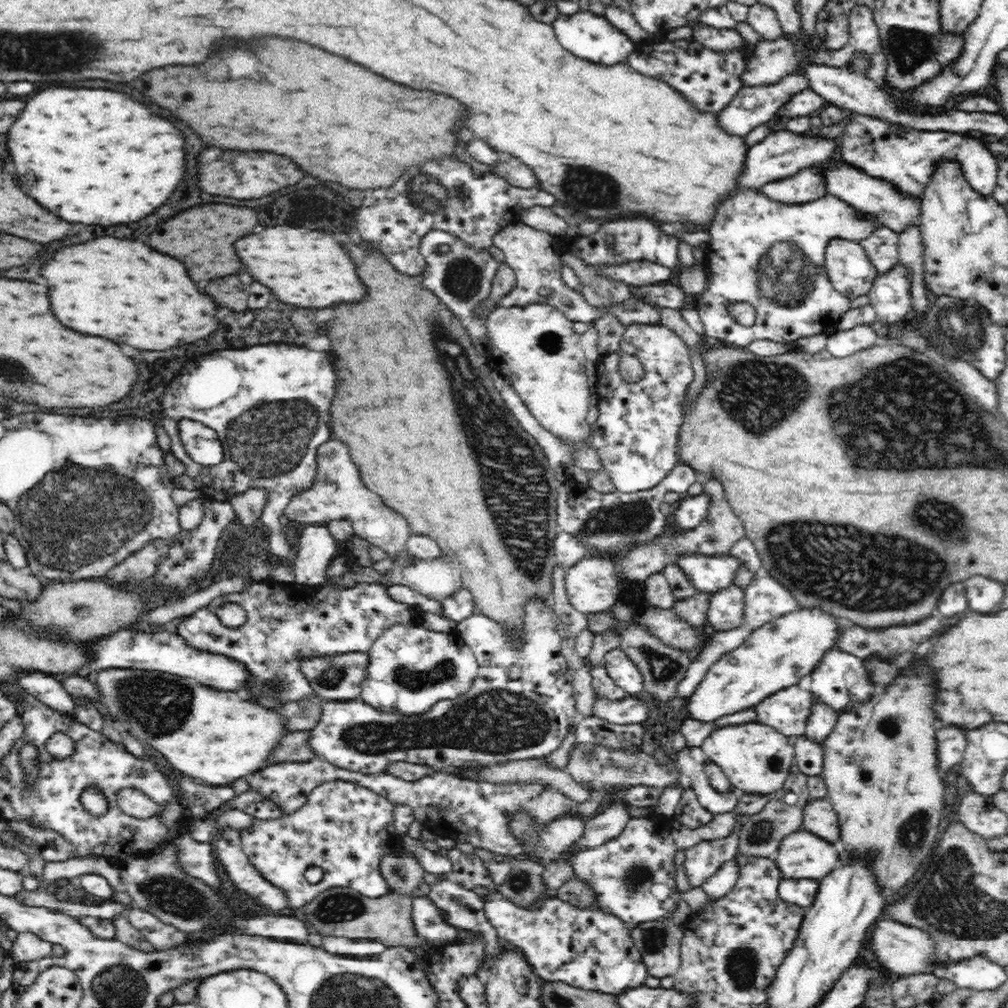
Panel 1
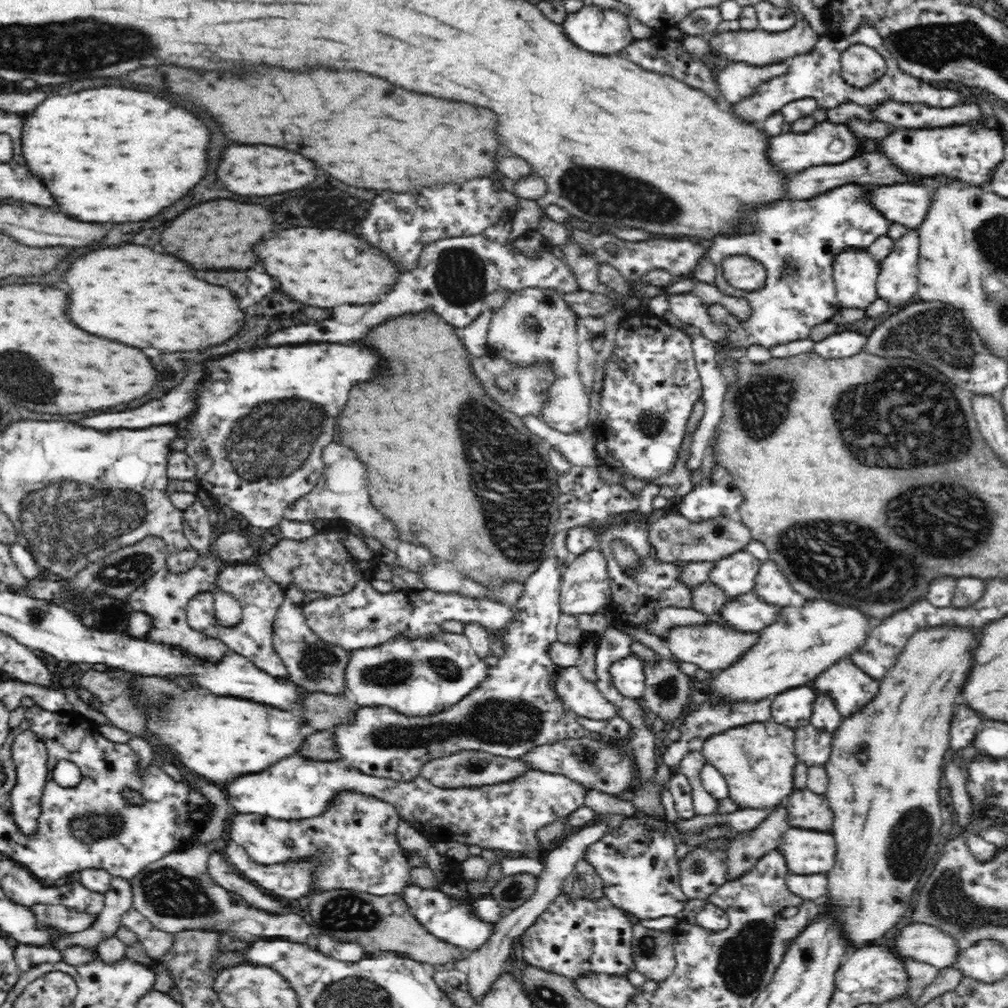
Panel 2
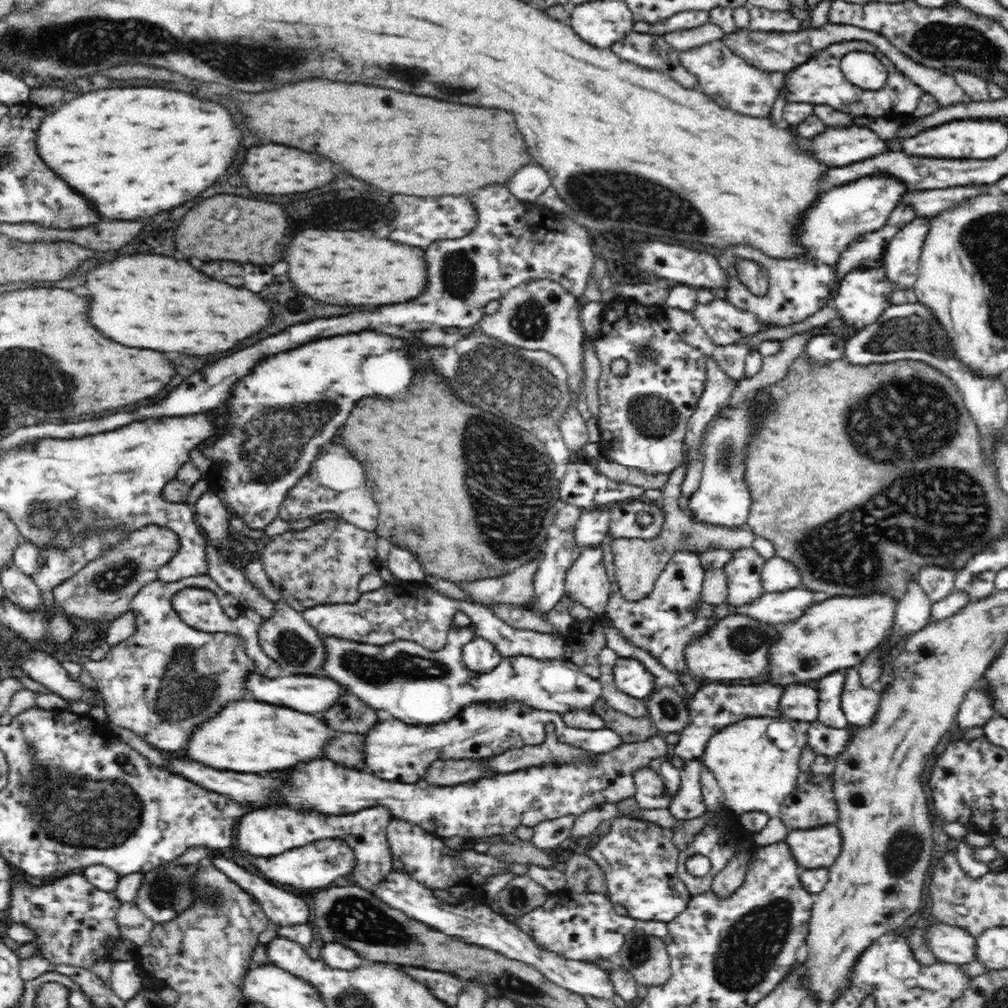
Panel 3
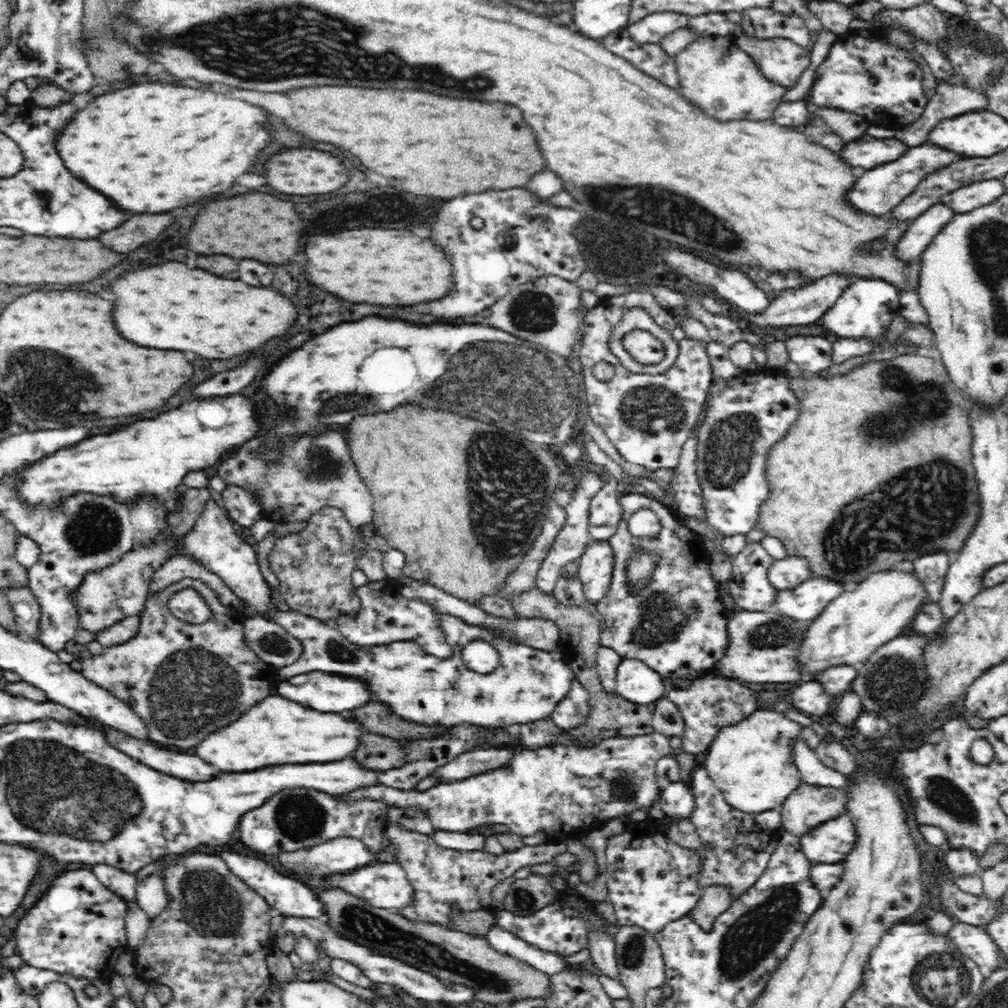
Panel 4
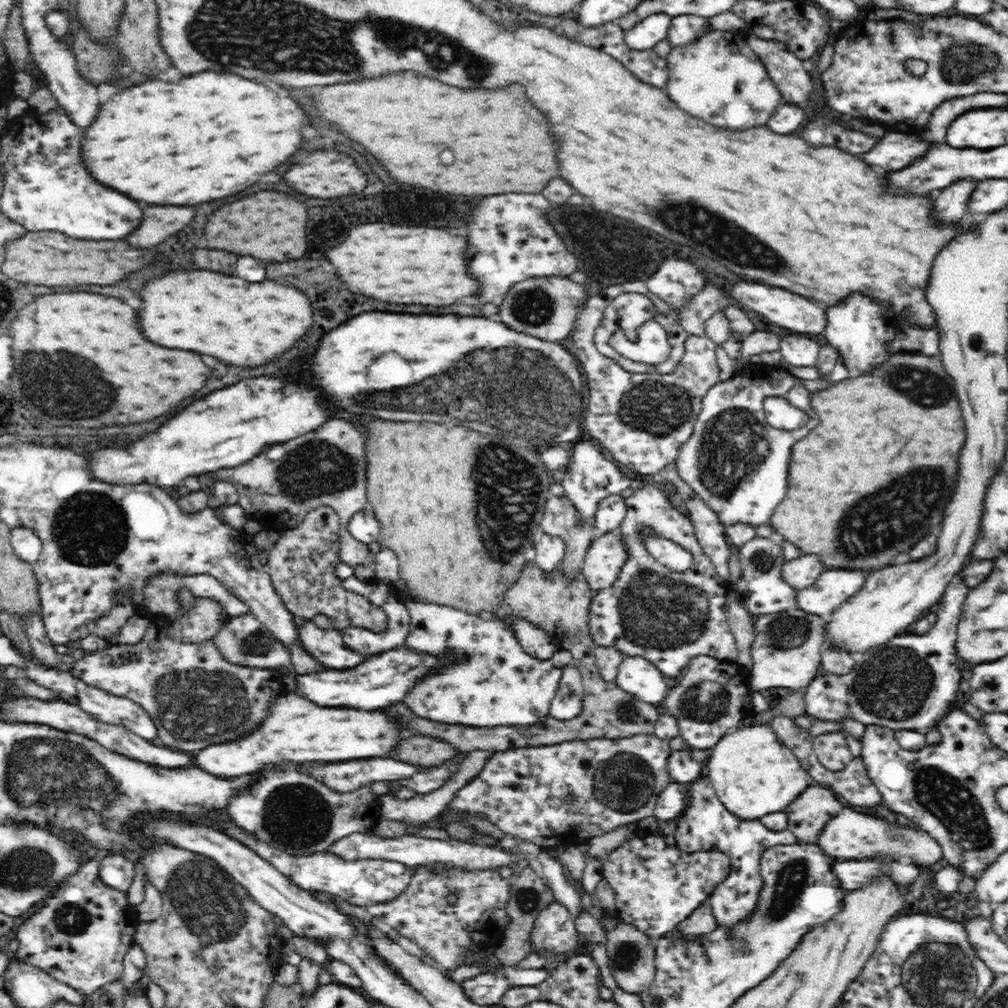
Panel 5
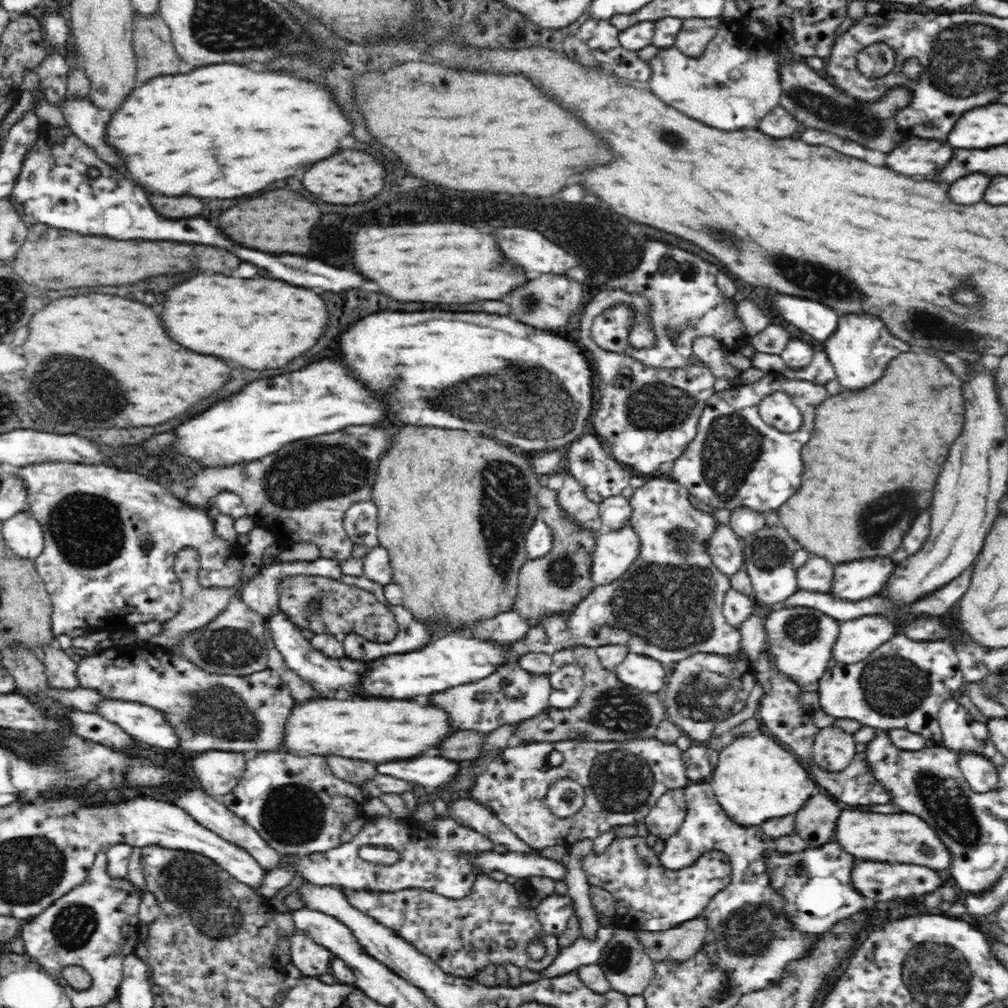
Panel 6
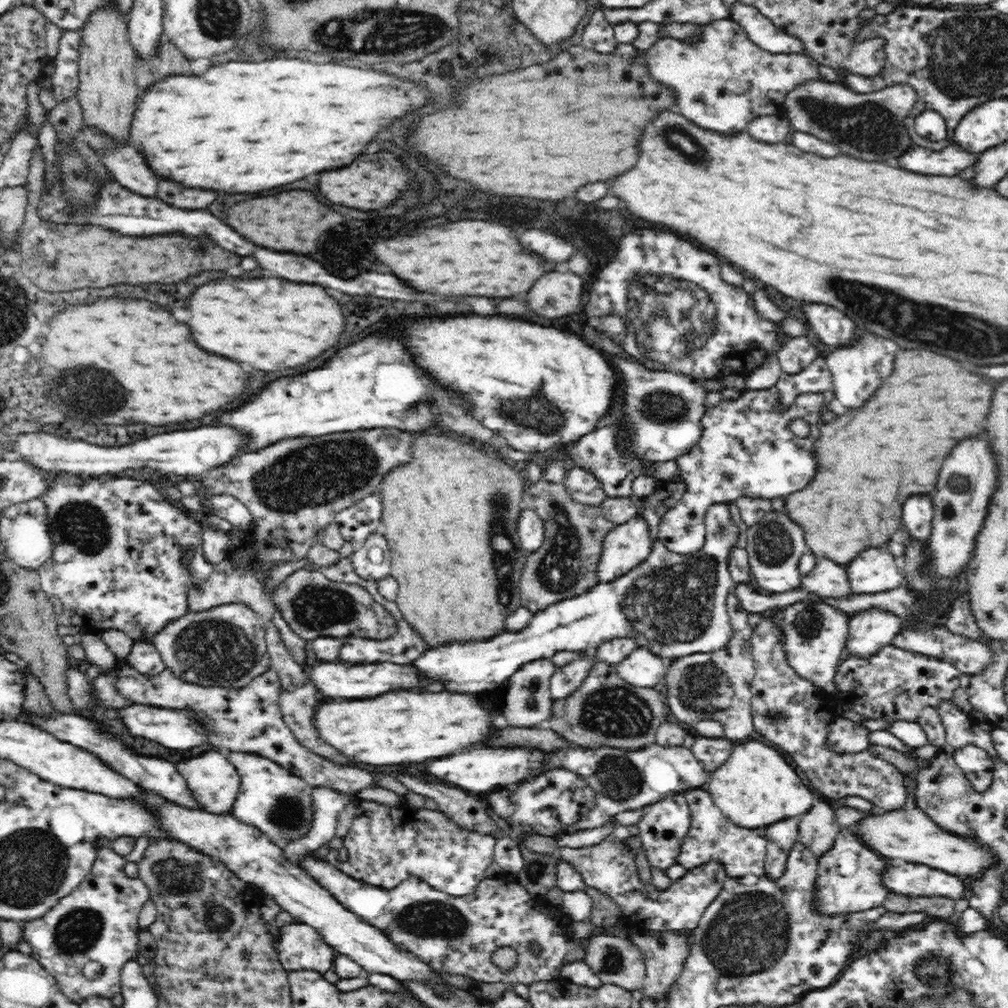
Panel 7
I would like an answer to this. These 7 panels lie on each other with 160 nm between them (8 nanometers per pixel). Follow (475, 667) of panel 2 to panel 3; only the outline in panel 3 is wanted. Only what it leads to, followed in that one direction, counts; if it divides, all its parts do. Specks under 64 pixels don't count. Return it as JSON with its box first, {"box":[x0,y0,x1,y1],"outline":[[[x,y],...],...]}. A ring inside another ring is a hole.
{"box":[321,626,603,725],"outline":[[[452,626],[451,629],[447,632],[447,643],[444,647],[442,647],[442,650],[430,650],[428,647],[422,647],[418,645],[417,642],[410,641],[409,639],[406,640],[397,640],[396,642],[390,643],[385,646],[373,646],[373,645],[366,645],[362,643],[357,643],[357,642],[352,642],[348,640],[340,640],[339,638],[327,638],[326,636],[322,637],[325,638],[325,642],[327,646],[329,647],[329,658],[328,661],[325,663],[325,669],[322,670],[321,672],[321,677],[329,677],[330,679],[334,680],[334,682],[338,683],[340,688],[342,688],[342,693],[351,693],[352,695],[355,695],[358,700],[361,700],[364,702],[364,704],[367,704],[371,710],[374,710],[376,712],[379,712],[381,714],[391,716],[394,718],[398,718],[399,720],[402,720],[404,723],[409,723],[412,725],[434,725],[435,723],[440,723],[440,722],[448,722],[450,718],[454,718],[456,714],[459,714],[459,711],[462,710],[463,707],[465,707],[468,703],[474,702],[474,701],[505,701],[506,699],[518,699],[518,701],[524,701],[526,705],[533,706],[535,710],[546,710],[549,712],[556,712],[559,713],[560,715],[564,715],[566,712],[569,711],[594,711],[594,704],[600,700],[600,697],[602,697],[603,694],[603,689],[602,686],[599,684],[597,680],[594,680],[594,678],[590,678],[590,676],[586,676],[586,674],[583,674],[580,672],[580,669],[576,667],[571,661],[538,661],[534,658],[529,658],[529,657],[524,657],[524,656],[518,656],[518,657],[513,657],[513,658],[504,658],[496,668],[490,670],[490,672],[475,672],[475,670],[470,670],[468,666],[465,664],[465,661],[463,660],[463,649],[466,647],[466,644],[470,642],[474,638],[474,631],[472,627],[454,627]]]}

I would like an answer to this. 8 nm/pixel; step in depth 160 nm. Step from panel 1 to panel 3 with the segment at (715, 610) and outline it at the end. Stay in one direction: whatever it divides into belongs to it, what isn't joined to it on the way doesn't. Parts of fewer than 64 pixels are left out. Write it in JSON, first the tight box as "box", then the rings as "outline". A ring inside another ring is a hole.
{"box":[731,586,819,627],"outline":[[[800,586],[784,593],[769,593],[764,590],[752,602],[732,607],[731,613],[780,627],[798,618],[818,598],[819,595]]]}

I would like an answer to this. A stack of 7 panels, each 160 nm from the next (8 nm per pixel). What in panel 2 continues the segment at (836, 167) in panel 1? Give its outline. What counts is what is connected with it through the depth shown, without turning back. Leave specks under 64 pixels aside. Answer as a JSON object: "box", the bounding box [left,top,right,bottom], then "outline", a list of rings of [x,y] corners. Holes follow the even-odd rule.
{"box":[862,185,931,231],"outline":[[[862,185],[864,199],[889,224],[899,224],[907,231],[917,230],[930,207],[931,189],[924,185]]]}

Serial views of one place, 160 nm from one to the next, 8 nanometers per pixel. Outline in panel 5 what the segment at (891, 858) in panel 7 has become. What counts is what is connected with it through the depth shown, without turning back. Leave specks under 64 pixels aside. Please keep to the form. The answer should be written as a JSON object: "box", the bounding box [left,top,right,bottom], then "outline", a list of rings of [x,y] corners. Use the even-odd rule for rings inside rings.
{"box":[816,807,943,866],"outline":[[[844,807],[834,818],[830,819],[830,822],[824,825],[816,839],[816,845],[830,862],[860,861],[874,858],[875,855],[888,855],[893,860],[903,857],[904,861],[915,862],[921,866],[928,866],[928,864],[931,866],[943,860],[941,845],[920,827],[906,830],[904,825],[897,826],[882,818],[856,812],[850,807]]]}

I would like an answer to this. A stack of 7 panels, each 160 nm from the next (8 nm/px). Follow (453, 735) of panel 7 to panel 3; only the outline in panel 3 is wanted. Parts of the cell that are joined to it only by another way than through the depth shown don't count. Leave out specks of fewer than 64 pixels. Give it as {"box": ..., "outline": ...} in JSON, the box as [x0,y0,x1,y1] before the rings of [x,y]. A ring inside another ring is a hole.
{"box":[186,700,330,772],"outline":[[[236,700],[222,706],[218,714],[192,730],[186,744],[186,756],[214,770],[266,772],[320,758],[320,748],[328,738],[330,730],[320,718],[254,700]]]}

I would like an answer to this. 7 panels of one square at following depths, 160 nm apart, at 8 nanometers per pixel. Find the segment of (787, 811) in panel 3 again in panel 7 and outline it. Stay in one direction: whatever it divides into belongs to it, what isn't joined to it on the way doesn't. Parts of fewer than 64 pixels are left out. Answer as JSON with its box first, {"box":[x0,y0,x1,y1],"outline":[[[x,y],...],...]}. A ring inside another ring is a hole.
{"box":[799,801,842,857],"outline":[[[817,801],[801,816],[799,840],[817,857],[821,857],[830,850],[834,839],[841,832],[842,826],[837,819],[837,809],[826,802]]]}

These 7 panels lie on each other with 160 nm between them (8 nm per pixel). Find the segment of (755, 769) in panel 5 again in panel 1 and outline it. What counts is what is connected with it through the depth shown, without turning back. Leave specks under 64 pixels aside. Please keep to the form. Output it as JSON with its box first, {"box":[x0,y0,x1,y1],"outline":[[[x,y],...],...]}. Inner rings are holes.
{"box":[701,722,795,796],"outline":[[[757,722],[722,726],[706,738],[701,749],[709,762],[717,764],[724,771],[732,787],[744,794],[772,796],[782,788],[795,761],[791,738]]]}

